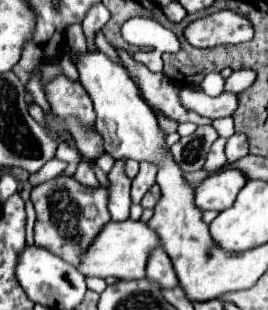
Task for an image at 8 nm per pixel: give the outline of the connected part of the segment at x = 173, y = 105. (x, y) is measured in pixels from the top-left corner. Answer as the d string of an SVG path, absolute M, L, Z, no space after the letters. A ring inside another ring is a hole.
M116 49L122 65L126 67L128 75L132 77L132 81L136 83L142 99L146 101L146 105L150 105L152 111L162 113L164 117L182 123L182 121L192 121L196 125L210 125L212 119L204 119L198 117L192 111L186 111L180 101L178 101L178 85L174 85L164 73L152 73L144 63L138 63L132 53L128 53L126 49Z

